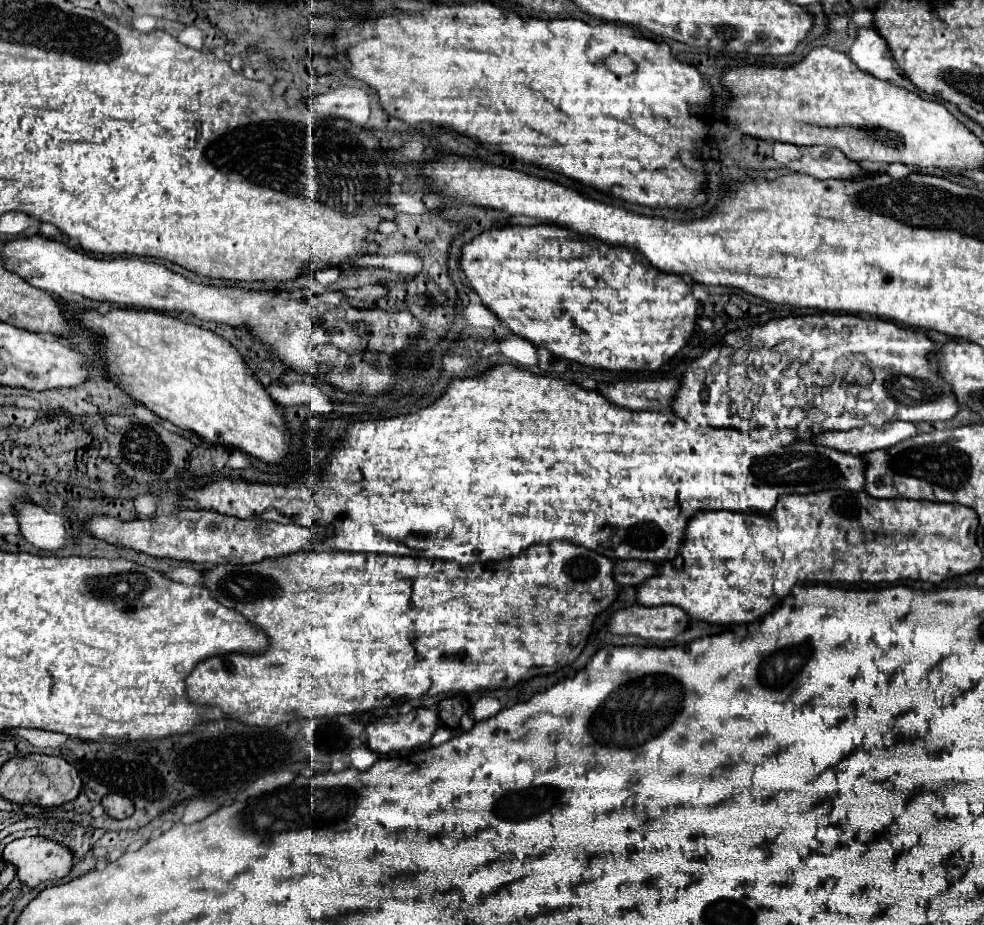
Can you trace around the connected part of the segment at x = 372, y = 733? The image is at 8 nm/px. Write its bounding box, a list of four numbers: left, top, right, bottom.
[366,709,438,755]

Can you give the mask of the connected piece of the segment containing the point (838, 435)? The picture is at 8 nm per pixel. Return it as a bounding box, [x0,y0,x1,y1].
[816,421,920,455]

